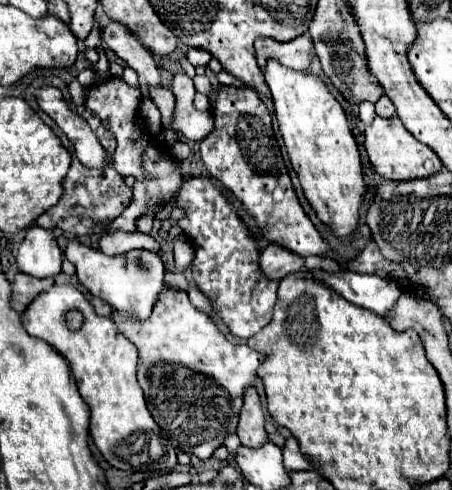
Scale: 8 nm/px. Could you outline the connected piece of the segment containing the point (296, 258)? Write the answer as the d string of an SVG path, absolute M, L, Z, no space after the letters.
M270 243L260 257L260 273L266 273L266 277L270 279L284 279L290 273L302 271L304 269L304 259L292 251L288 251L286 247L274 245Z

